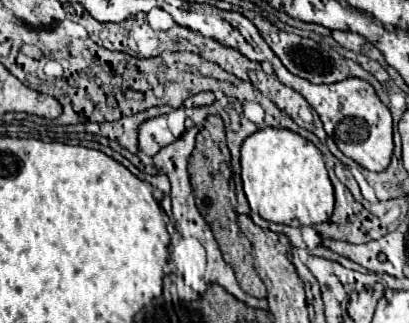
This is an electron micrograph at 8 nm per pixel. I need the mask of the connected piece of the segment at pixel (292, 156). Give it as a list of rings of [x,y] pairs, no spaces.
[[[261,129],[249,135],[241,147],[241,179],[245,187],[247,201],[251,211],[259,213],[265,221],[289,225],[289,227],[303,227],[303,225],[317,225],[331,217],[333,213],[333,185],[329,181],[325,161],[321,151],[301,135],[289,129]]]

